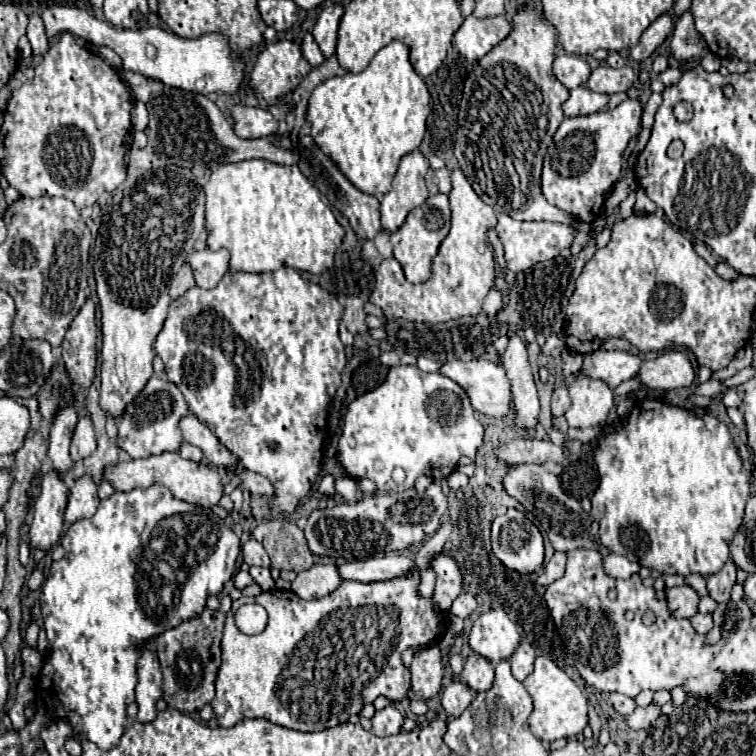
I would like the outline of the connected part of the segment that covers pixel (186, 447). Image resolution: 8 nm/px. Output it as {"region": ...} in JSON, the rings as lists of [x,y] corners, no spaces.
{"region":[[[183,442],[179,454],[181,454],[183,458],[187,458],[187,460],[193,460],[193,462],[201,462],[201,460],[203,460],[203,452],[201,452],[197,446],[191,446],[191,444],[187,444],[187,442]]]}

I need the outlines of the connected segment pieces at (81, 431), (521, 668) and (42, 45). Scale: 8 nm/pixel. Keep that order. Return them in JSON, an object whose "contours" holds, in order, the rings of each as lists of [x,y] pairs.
{"contours":[[[[81,416],[71,440],[71,458],[73,462],[79,462],[87,456],[91,456],[97,448],[96,436],[93,434],[93,424],[89,416]]],[[[521,642],[521,644],[517,646],[517,650],[513,652],[513,656],[511,656],[513,676],[523,682],[523,680],[531,674],[531,666],[533,666],[535,658],[537,658],[537,656],[535,656],[533,646],[531,646],[529,642]]],[[[31,14],[31,16],[29,16],[27,38],[29,38],[29,42],[31,42],[33,54],[45,54],[45,52],[47,52],[49,40],[47,40],[45,30],[43,30],[43,20],[41,20],[37,14]]]]}

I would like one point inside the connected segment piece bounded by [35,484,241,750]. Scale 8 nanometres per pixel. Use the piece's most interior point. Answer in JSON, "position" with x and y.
{"position":[145,561]}

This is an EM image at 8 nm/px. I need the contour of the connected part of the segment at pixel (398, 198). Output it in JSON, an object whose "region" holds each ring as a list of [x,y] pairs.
{"region":[[[419,150],[401,158],[399,170],[393,178],[393,188],[387,194],[383,194],[383,198],[379,202],[381,226],[385,232],[389,232],[389,234],[397,232],[403,226],[407,214],[415,206],[425,204],[427,170],[429,170],[429,162]]]}

